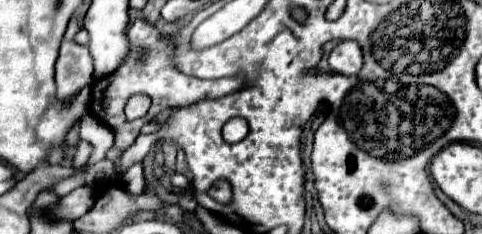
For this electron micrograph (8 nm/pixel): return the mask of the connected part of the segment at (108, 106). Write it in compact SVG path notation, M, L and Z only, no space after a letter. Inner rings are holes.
M134 20L130 24L128 40L130 40L132 50L144 50L144 58L140 58L140 66L120 66L114 74L96 80L92 84L92 104L90 104L90 112L94 116L100 116L110 128L114 128L114 136L116 136L114 144L120 150L128 148L136 140L136 136L140 134L140 128L146 122L150 122L156 114L160 114L162 110L166 110L170 106L186 106L196 100L202 100L204 96L206 98L220 98L220 96L226 96L234 90L240 90L246 84L244 76L203 80L178 72L176 68L172 68L168 64L168 46L166 46L168 42L164 42L160 32L152 24L148 24L146 20ZM134 94L148 94L152 98L152 106L144 118L126 122L124 106L126 106L128 98Z

